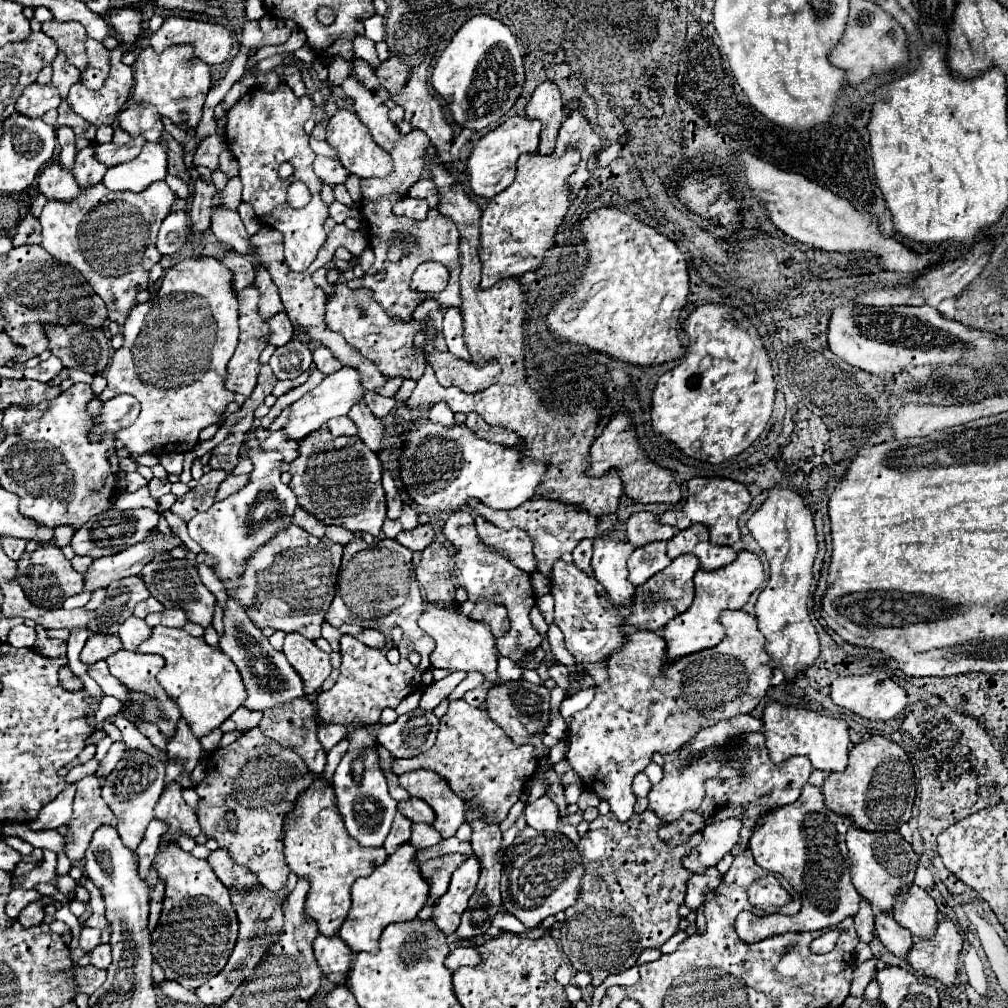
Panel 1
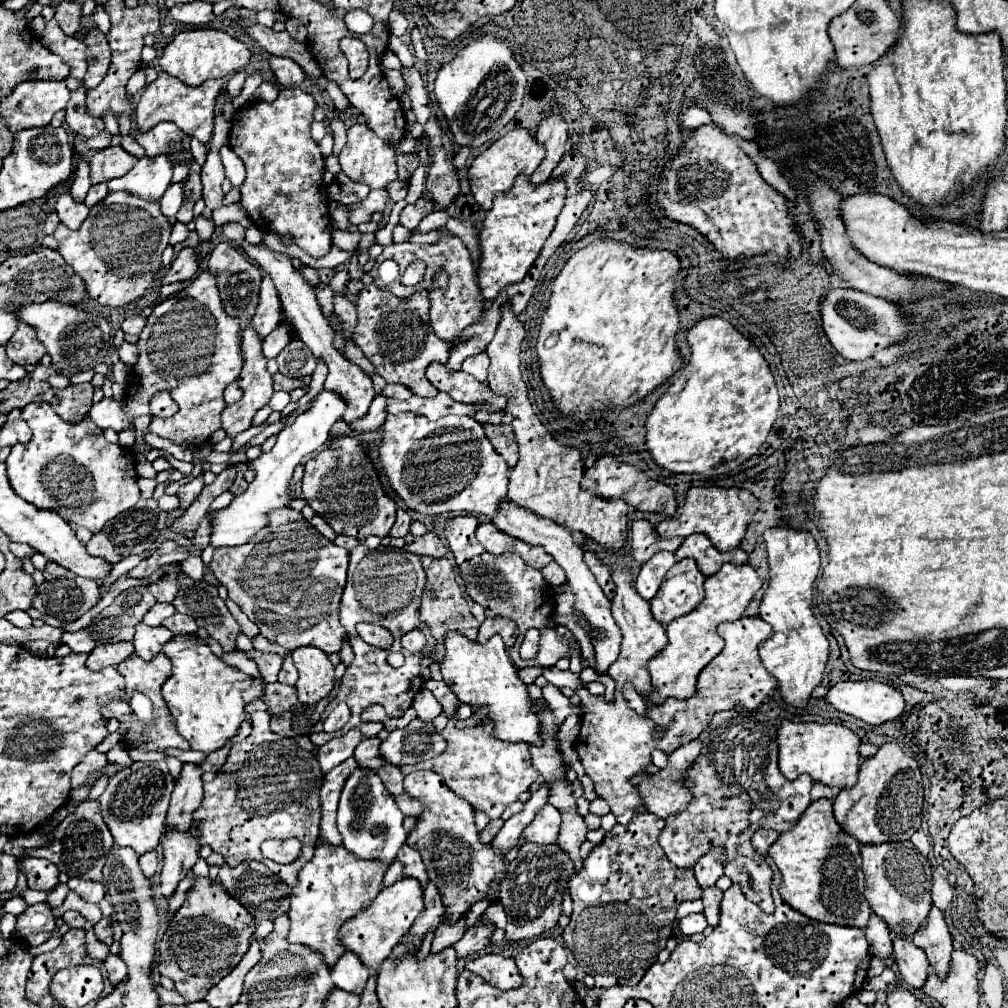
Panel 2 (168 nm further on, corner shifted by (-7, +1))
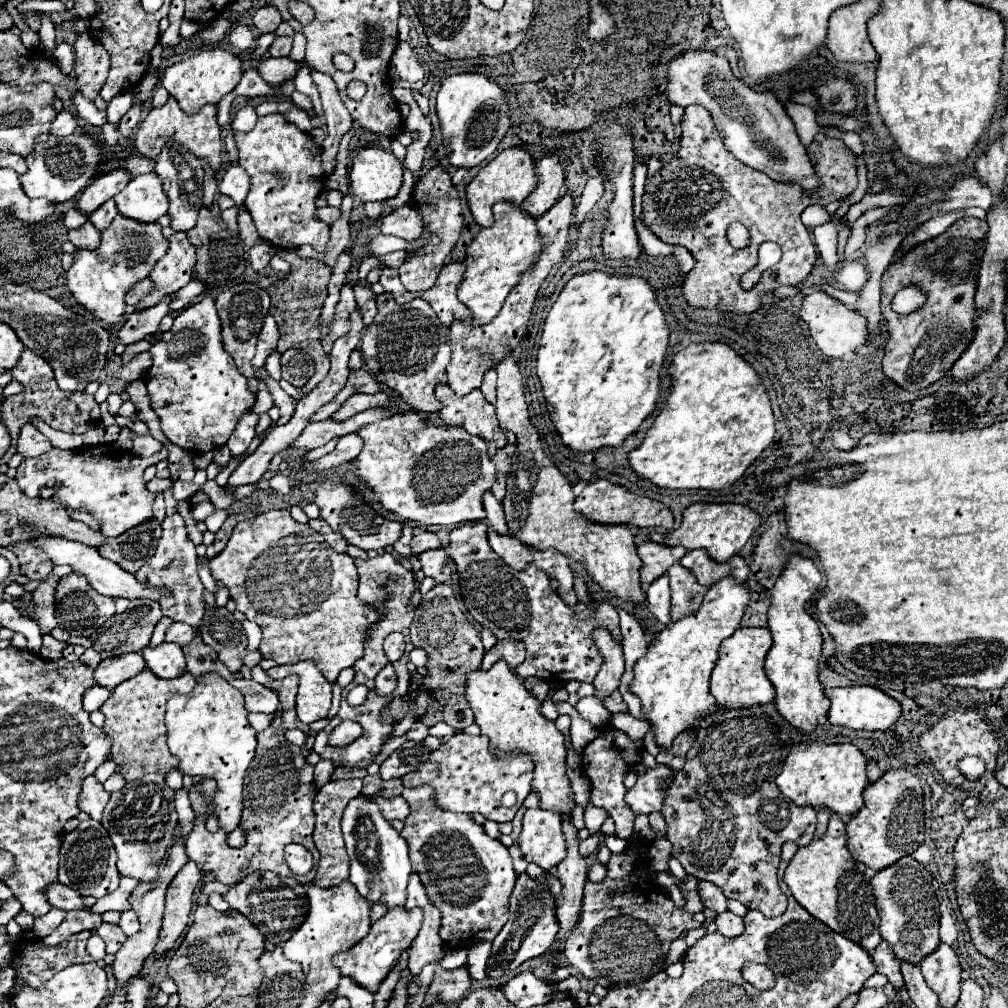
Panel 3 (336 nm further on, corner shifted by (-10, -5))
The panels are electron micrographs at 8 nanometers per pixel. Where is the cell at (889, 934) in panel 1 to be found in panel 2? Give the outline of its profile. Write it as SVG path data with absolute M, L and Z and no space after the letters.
M894 938L894 960L904 982L908 982L916 990L924 986L928 978L928 958L922 950L918 950L910 940Z

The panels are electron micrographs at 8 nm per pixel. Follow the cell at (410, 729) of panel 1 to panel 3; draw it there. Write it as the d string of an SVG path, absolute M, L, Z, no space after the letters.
M407 740L399 750L395 750L383 764L381 764L381 778L391 780L391 778L401 778L409 772L415 772L421 764L425 764L431 756L431 750L423 746L423 742L413 742Z

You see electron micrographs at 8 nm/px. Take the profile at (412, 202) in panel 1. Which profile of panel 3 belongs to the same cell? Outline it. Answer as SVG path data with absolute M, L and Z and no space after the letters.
M411 206L395 208L389 216L381 220L381 232L401 236L405 240L417 240L423 232L423 220L417 210Z

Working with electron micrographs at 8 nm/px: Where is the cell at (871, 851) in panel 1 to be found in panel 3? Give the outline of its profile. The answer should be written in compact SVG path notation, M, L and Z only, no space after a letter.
M903 856L895 864L879 870L871 878L875 906L881 918L879 932L903 962L919 964L939 944L939 900L933 890L931 872L913 856Z

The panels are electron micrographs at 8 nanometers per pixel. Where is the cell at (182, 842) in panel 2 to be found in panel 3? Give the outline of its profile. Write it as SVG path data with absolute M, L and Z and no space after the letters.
M187 860L181 872L171 880L167 888L163 926L155 946L157 956L177 948L175 944L189 924L189 914L193 910L193 892L199 886L201 878L203 878L203 870L197 864L193 864L193 860Z

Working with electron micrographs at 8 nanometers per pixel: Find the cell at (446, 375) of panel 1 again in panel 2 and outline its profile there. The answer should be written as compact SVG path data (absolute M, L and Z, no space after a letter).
M432 362L426 370L426 376L428 376L430 384L434 384L434 388L438 388L440 392L446 392L456 402L462 402L462 404L490 404L490 406L498 406L498 412L504 412L506 398L496 396L488 388L488 384L478 382L474 376L470 376L462 370L452 372L444 364Z

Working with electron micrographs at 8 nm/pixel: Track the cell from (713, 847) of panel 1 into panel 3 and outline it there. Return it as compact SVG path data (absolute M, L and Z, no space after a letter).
M699 881L699 896L705 904L705 908L711 908L715 912L725 912L727 910L727 898L721 892L719 886L711 884L709 881Z

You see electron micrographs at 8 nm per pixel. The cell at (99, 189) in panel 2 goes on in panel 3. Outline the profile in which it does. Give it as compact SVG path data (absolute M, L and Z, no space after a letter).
M107 200L101 208L97 208L97 210L89 216L89 220L93 222L93 226L95 226L97 230L101 230L101 228L107 228L107 226L109 226L109 222L113 220L115 214L117 214L115 202L113 202L113 200Z

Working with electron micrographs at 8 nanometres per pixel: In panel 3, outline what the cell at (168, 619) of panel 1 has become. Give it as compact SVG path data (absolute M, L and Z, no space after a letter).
M175 622L175 624L167 630L165 640L167 640L167 642L177 642L179 646L185 646L185 644L189 644L195 636L197 636L197 630L195 630L195 628L191 628L189 624L183 624L183 622Z

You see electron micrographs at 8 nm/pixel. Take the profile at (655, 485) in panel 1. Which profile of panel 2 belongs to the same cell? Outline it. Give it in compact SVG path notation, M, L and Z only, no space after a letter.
M604 456L598 458L596 464L592 468L588 468L584 472L582 478L582 488L598 498L606 498L606 500L624 500L626 504L634 506L640 512L662 512L666 516L674 516L676 514L676 498L674 492L668 484L664 482L654 482L650 480L644 472L636 470L630 464L622 464L616 462L612 456Z

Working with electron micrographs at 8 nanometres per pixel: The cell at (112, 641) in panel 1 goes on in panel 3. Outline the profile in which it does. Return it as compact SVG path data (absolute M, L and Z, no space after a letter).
M139 652L121 654L115 658L105 658L95 668L95 682L105 688L115 688L117 684L133 678L145 668L145 660Z

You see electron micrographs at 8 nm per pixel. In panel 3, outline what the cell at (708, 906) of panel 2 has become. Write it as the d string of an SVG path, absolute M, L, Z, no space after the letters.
M721 912L715 916L715 924L717 924L717 932L727 936L727 938L735 938L743 932L743 918L735 916L733 912Z

